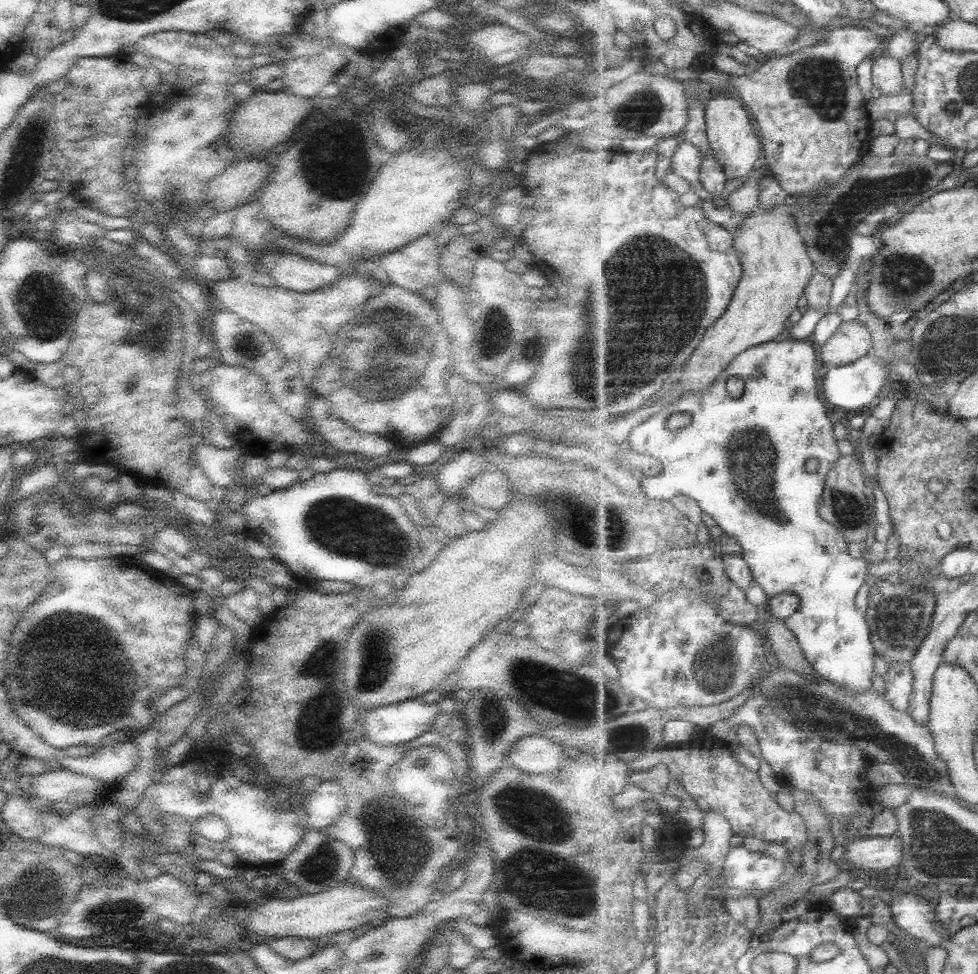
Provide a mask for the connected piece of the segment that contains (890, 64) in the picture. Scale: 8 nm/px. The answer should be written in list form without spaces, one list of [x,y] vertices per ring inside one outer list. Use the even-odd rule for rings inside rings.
[[[885,52],[878,54],[875,60],[873,81],[884,96],[900,96],[904,90],[904,66],[902,60]]]

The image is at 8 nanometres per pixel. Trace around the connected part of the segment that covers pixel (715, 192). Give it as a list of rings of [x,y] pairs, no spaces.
[[[710,150],[702,164],[700,186],[704,187],[706,191],[712,194],[715,206],[720,211],[724,211],[726,208],[730,209],[730,200],[728,200],[728,197],[724,197],[728,179],[724,165],[716,158],[716,152]]]

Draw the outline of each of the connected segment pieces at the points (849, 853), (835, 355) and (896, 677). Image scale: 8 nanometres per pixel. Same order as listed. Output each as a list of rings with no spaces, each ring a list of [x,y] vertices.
[[[898,834],[892,837],[873,837],[867,840],[854,839],[846,845],[844,857],[852,867],[852,872],[863,870],[890,870],[894,866],[902,867],[904,841]]]
[[[860,319],[844,321],[838,332],[820,351],[824,364],[830,367],[855,363],[874,351],[873,332]]]
[[[891,662],[887,678],[887,700],[900,711],[910,709],[915,690],[912,662]]]

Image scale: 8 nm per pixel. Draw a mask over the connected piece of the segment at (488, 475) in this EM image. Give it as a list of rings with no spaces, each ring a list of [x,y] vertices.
[[[490,468],[470,481],[463,490],[463,498],[476,506],[500,512],[510,502],[510,492],[512,492],[512,486],[506,474]]]

